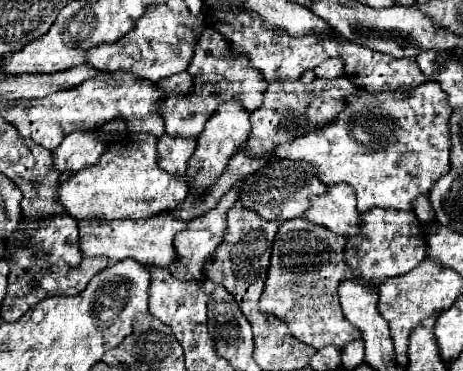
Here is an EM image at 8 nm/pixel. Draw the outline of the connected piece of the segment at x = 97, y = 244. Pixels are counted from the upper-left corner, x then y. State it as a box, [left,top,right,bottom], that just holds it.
[78,211,186,267]

